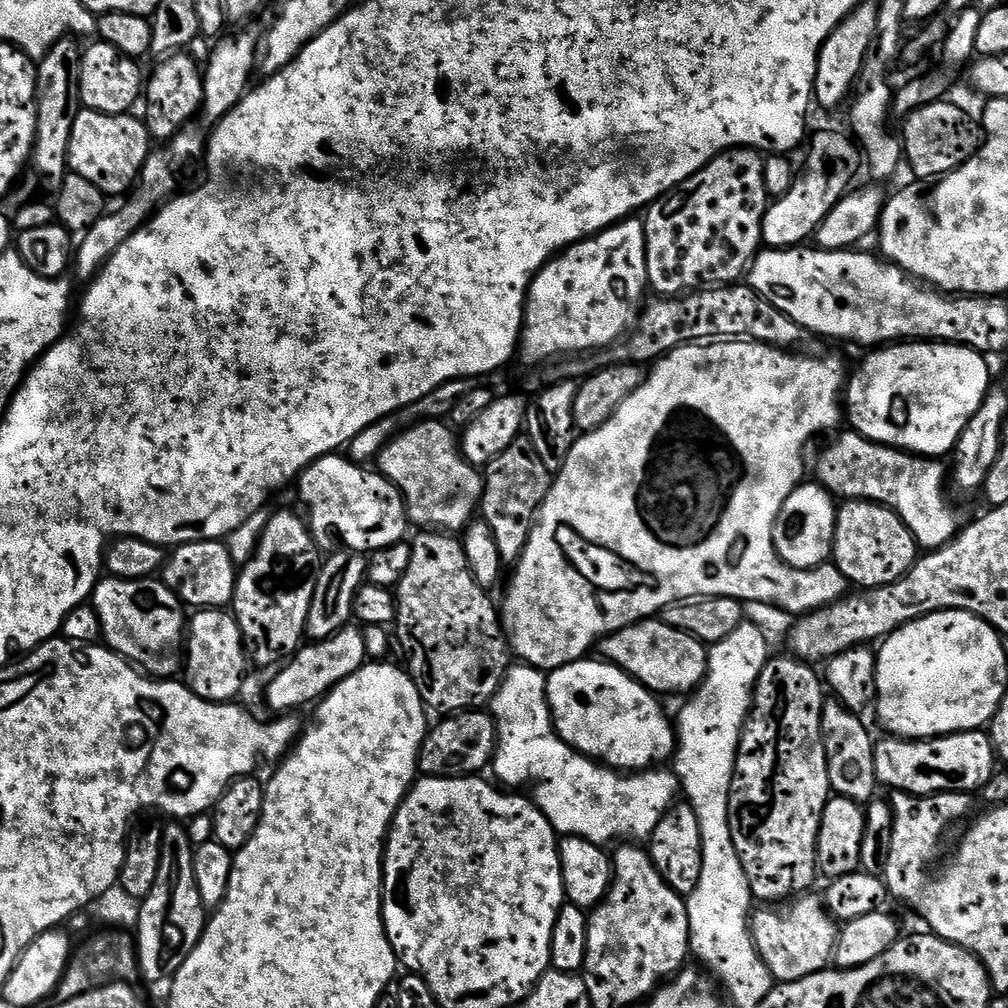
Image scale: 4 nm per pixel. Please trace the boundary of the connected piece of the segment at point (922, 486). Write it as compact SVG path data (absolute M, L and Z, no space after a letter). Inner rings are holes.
M847 430L824 453L816 464L815 479L833 497L850 500L870 500L884 508L891 508L912 531L917 545L924 550L935 550L954 539L962 527L962 519L947 504L944 493L946 468L941 461L911 452L901 452L885 444L867 440L855 430Z

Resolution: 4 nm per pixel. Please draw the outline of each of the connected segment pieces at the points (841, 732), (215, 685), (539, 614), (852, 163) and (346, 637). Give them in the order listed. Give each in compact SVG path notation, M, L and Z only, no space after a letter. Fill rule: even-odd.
M835 698L825 699L822 714L822 742L826 746L826 762L832 792L845 796L864 806L877 795L878 781L874 770L876 744L857 713L851 712L843 702Z
M203 608L186 624L186 683L203 700L232 702L244 688L244 675L250 669L250 657L244 646L242 630L231 611Z
M741 338L741 339L738 339L738 340L720 340L720 341L719 341L719 342L697 342L697 343L694 343L694 344L682 344L682 345L680 345L680 347L679 347L679 348L674 348L674 349L672 349L672 351L671 351L671 352L669 352L669 353L667 353L667 354L665 354L665 355L663 355L663 356L661 356L661 357L660 357L660 359L659 359L659 360L657 360L657 361L655 361L655 363L653 363L653 364L652 364L652 365L651 365L651 368L652 368L652 372L651 372L651 368L650 368L650 371L649 371L649 372L648 372L648 373L647 373L647 375L645 375L645 378L644 378L644 380L643 380L643 381L642 381L642 382L641 382L641 384L640 384L640 385L639 385L639 386L638 386L638 390L634 390L634 394L630 394L630 398L626 398L626 402L622 402L622 406L618 406L618 410L617 410L617 411L616 411L616 412L615 412L615 413L614 413L614 414L613 414L613 416L612 416L612 417L610 417L610 418L609 418L609 419L608 419L608 421L607 421L607 422L605 422L605 423L604 423L604 424L603 424L603 426L601 426L601 428L595 428L595 429L594 429L594 430L593 430L593 431L592 431L592 432L585 432L585 433L583 433L583 434L580 434L580 435L577 435L577 438L576 438L576 440L575 440L575 442L573 442L573 444L572 444L572 449L571 449L571 450L570 450L570 454L569 454L569 455L568 455L568 457L567 457L567 458L566 458L566 462L565 462L565 463L564 463L564 465L563 465L563 466L562 466L562 470L561 470L561 471L560 471L560 472L558 472L558 473L555 473L555 476L554 476L554 479L553 479L553 482L552 482L552 488L551 488L551 490L549 490L549 491L548 491L548 497L547 497L547 498L546 498L546 499L545 499L545 500L544 500L544 505L543 505L543 506L542 506L542 507L541 507L541 508L540 508L540 514L539 514L539 517L538 517L538 519L537 519L537 521L536 521L536 523L535 523L535 524L533 524L533 526L532 526L532 533L531 533L531 534L530 534L530 538L529 538L529 539L528 539L528 541L527 541L527 542L526 542L526 546L525 546L525 547L524 547L524 549L523 549L523 550L522 550L522 554L521 554L521 555L520 555L520 559L519 559L519 560L517 560L517 561L516 561L516 563L515 563L515 565L514 565L514 567L513 567L513 568L512 568L512 569L511 569L511 572L512 572L512 571L513 571L513 572L512 572L512 581L510 581L510 582L509 582L509 584L508 584L508 593L506 593L506 594L505 594L505 596L504 596L504 608L503 608L503 604L502 604L502 623L503 623L503 626L504 626L504 630L505 630L505 633L506 633L506 635L507 635L507 638L508 638L508 642L509 642L509 645L510 645L510 648L511 648L511 651L512 651L512 652L513 652L513 653L515 653L515 655L516 655L516 656L517 656L517 657L519 657L519 659L520 659L520 660L521 660L521 661L524 661L524 662L527 662L527 663L529 663L529 664L531 664L531 665L532 665L532 667L534 667L534 668L539 668L539 669L541 669L541 670L551 670L551 669L554 669L554 668L561 668L561 667L562 667L562 666L566 666L566 665L567 665L567 664L573 664L573 663L574 663L574 661L576 661L576 660L582 660L582 659L585 659L585 657L587 657L587 656L588 656L588 655L589 655L589 653L591 653L591 652L588 652L588 651L590 651L590 650L591 650L591 648L592 648L592 651L593 651L593 649L595 649L595 648L596 648L596 647L597 647L597 644L598 644L598 641L599 641L599 640L600 640L600 639L601 639L601 638L603 638L603 637L605 637L605 636L609 636L609 635L610 635L610 634L614 634L614 633L615 633L615 632L620 632L620 631L621 631L621 630L622 630L622 629L623 629L623 628L625 628L625 627L626 627L626 626L630 626L630 625L631 625L631 624L637 624L637 622L639 622L639 621L640 621L640 620L646 620L646 619L649 619L649 618L652 618L652 617L655 617L655 616L656 616L656 615L657 615L657 614L660 614L660 613L663 613L663 611L664 611L664 607L665 607L665 606L666 606L666 605L667 605L667 604L672 604L672 603L673 603L673 602L675 602L675 600L685 600L685 599L686 599L686 598L694 598L694 597L695 597L695 596L729 596L729 597L730 597L730 598L734 598L734 599L735 599L735 600L738 600L738 601L741 601L741 602L747 602L747 603L748 603L748 604L749 604L749 605L751 605L751 604L750 604L750 603L752 603L752 604L769 604L769 606L770 606L770 607L772 607L772 608L781 608L781 610L782 610L782 611L784 611L784 612L796 612L796 613L795 613L795 614L807 614L807 613L810 613L810 612L817 612L817 611L818 611L818 609L820 609L820 608L827 608L827 607L828 607L828 605L830 605L830 604L836 604L836 603L838 603L838 602L839 602L839 600L842 600L842 599L844 599L844 597L845 597L845 596L847 596L847 595L849 595L849 592L850 592L850 585L849 585L849 582L848 582L848 580L847 580L847 578L845 578L845 577L844 577L844 575L842 575L842 574L841 574L841 572L840 572L840 571L839 571L839 570L838 570L838 569L837 569L837 568L836 568L836 565L835 565L835 563L832 563L832 562L828 562L828 563L825 563L825 564L824 564L824 565L823 565L823 567L821 567L821 568L820 568L820 569L819 569L819 570L805 570L805 569L803 569L803 568L792 568L792 567L790 567L790 565L788 565L788 564L787 564L787 563L786 563L786 562L785 562L785 560L784 560L784 559L782 559L782 557L781 557L781 556L780 556L780 555L779 555L779 554L778 554L778 550L777 550L777 549L776 549L776 547L775 547L775 546L774 546L774 526L775 526L775 525L776 525L776 519L777 519L777 518L778 518L778 514L779 514L779 513L780 513L780 511L781 511L781 510L782 510L782 506L783 506L783 505L784 505L784 503L785 503L785 502L786 502L786 498L790 498L790 494L791 494L791 493L792 493L792 492L793 492L793 491L794 491L794 489L796 489L796 488L798 488L798 487L800 487L800 485L801 485L801 483L802 483L802 481L803 481L803 480L804 480L804 479L805 479L805 476L804 476L804 447L806 447L806 446L807 446L807 444L808 444L808 443L810 443L810 442L811 442L811 440L812 440L812 439L814 439L814 438L815 438L815 436L816 436L816 435L818 435L818 434L819 434L819 432L824 432L824 431L826 431L826 430L827 430L827 428L832 428L832 427L834 427L834 426L835 426L835 424L836 424L836 423L838 423L838 422L839 422L839 420L842 420L842 393L843 393L843 392L844 392L844 391L845 391L845 388L846 388L846 372L845 372L845 376L844 376L844 364L843 364L843 362L842 362L842 361L840 361L840 360L839 360L839 358L838 358L838 357L836 357L836 356L824 356L824 357L822 357L822 358L821 358L821 360L819 360L819 358L818 358L818 357L816 357L816 356L796 356L796 355L800 355L800 354L793 354L793 353L792 353L792 352L791 352L791 351L788 351L788 350L785 350L785 349L783 349L783 348L771 348L771 346L769 346L769 345L768 345L768 344L757 344L757 343L756 343L756 341L754 341L754 340L745 340L745 339L743 339L743 338Z
M816 132L807 137L808 157L805 172L795 177L792 188L784 196L773 199L764 215L762 234L770 248L793 248L811 239L826 214L849 191L852 175L862 168L862 153L851 135L840 132Z
M356 626L346 627L325 640L305 643L269 682L268 704L276 714L291 713L296 710L292 708L300 708L303 704L315 705L327 696L331 688L338 686L338 682L350 678L350 674L359 670L368 659L364 633Z

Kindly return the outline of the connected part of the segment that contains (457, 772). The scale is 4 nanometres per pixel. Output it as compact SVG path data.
M473 710L471 712L458 712L449 715L441 724L433 723L428 730L428 737L424 739L424 745L420 751L420 767L419 771L423 773L424 776L475 776L477 774L483 773L483 768L487 769L492 763L492 758L496 754L496 722L492 719L491 715L484 710Z

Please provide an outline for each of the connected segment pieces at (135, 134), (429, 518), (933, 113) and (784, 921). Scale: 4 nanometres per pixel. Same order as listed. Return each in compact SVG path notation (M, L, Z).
M82 110L78 118L74 118L74 130L70 134L68 166L75 175L86 178L86 182L94 182L105 197L123 197L139 181L140 168L153 148L147 123L136 114L111 116Z
M424 420L405 428L381 450L378 468L404 496L413 525L421 524L419 527L424 530L460 534L481 511L484 476L477 465L464 457L457 433L455 436L446 425L440 420Z
M937 102L916 108L903 121L902 152L906 164L912 167L912 172L921 181L931 181L933 178L943 178L949 172L960 168L969 160L982 143L982 132L976 129L972 116L963 112L956 104Z
M800 894L787 906L760 906L752 913L750 927L754 946L776 984L810 978L810 974L825 971L833 963L838 921L823 899L812 895Z

